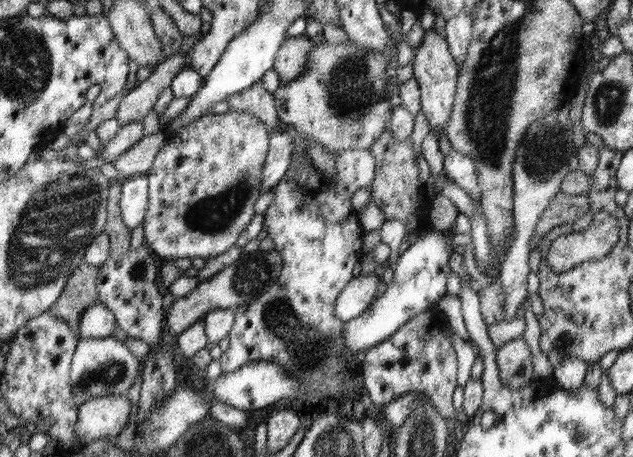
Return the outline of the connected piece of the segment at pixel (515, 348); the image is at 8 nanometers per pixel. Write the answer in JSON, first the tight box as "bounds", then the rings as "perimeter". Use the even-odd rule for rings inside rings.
{"bounds":[497,339,536,390],"perimeter":[[[515,339],[503,344],[497,350],[502,383],[509,388],[519,390],[536,381],[533,377],[532,355],[525,339]]]}

